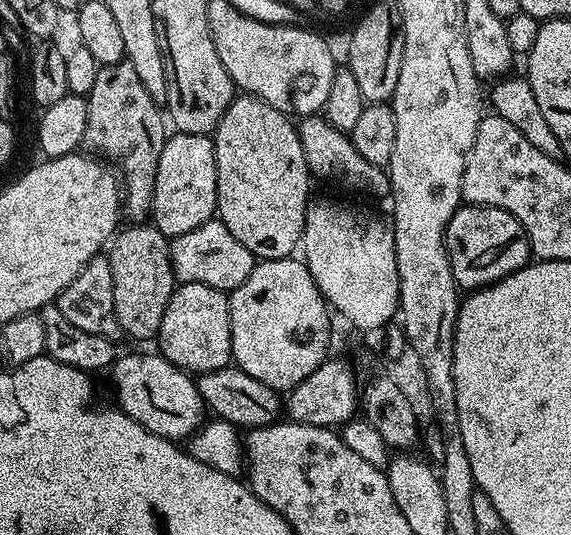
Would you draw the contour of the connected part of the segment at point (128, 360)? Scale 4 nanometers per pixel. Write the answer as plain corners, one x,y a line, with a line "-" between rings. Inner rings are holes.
157,351
119,356
112,366
117,408
127,413
148,431
178,443
193,437
204,424
204,406
197,380
185,369
178,369

